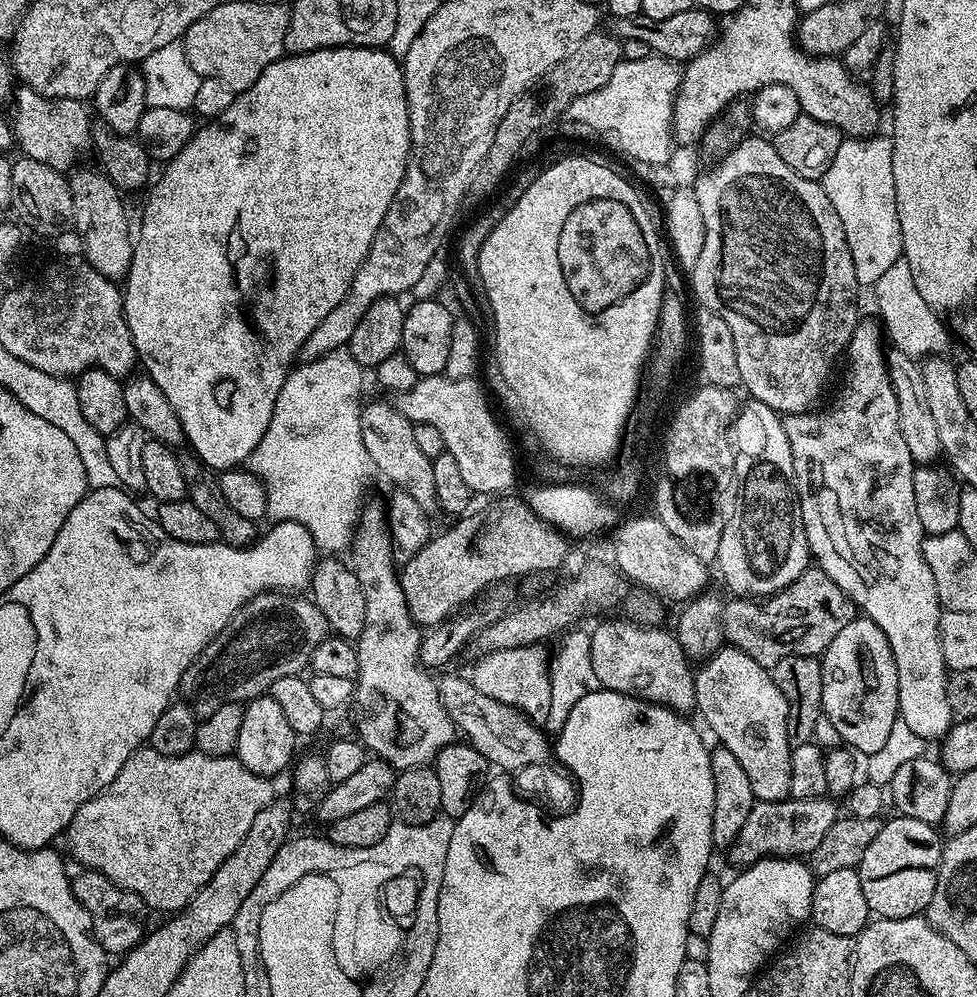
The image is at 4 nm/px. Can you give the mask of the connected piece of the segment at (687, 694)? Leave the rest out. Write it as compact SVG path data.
M631 619L608 620L590 632L590 662L598 674L600 688L637 696L651 704L661 704L681 714L691 713L696 706L696 678L687 654L675 635L664 626L638 624Z

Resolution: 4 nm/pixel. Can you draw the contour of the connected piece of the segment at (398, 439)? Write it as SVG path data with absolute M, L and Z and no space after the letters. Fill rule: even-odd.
M391 403L388 404L364 404L360 410L360 425L362 426L362 442L370 458L375 471L380 471L388 480L396 483L395 487L401 492L412 495L418 506L429 510L437 507L436 491L434 490L434 474L432 473L432 460L422 454L414 438L412 421Z

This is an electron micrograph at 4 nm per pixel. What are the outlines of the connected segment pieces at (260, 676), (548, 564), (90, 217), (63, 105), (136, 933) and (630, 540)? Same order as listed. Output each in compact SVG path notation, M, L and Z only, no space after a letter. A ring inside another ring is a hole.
M263 592L247 600L230 618L227 626L208 643L206 650L194 658L186 674L182 674L179 695L192 707L192 712L198 718L214 714L214 710L223 704L244 704L256 696L265 695L278 678L301 675L305 671L303 668L311 665L318 642L329 635L330 629L322 610L318 610L318 606L307 595Z
M523 499L506 500L500 504L492 504L481 512L474 512L461 515L453 523L457 524L446 529L441 536L440 533L433 535L427 546L411 553L405 559L408 561L405 564L403 561L399 569L400 585L406 594L406 606L412 619L421 626L441 624L457 610L475 601L485 590L508 582L510 578L554 570L563 564L568 554L570 542L567 536L536 515Z
M77 167L68 176L68 185L74 198L74 232L84 243L83 259L106 279L123 281L130 270L134 247L134 232L128 229L128 216L124 213L125 197L99 167Z
M20 86L14 92L16 113L10 116L10 127L15 143L20 144L23 155L38 162L46 162L54 170L67 173L77 167L80 155L89 151L92 144L93 117L88 117L90 108L85 101L70 98L50 98L43 96L27 86ZM88 107L88 108L87 108Z
M80 870L77 876L75 873L71 877L71 881L72 893L78 898L86 914L90 914L92 933L95 934L98 943L104 947L105 953L113 957L116 955L116 958L123 957L125 952L130 951L135 944L144 939L146 935L144 923L147 922L150 912L142 902L142 898L138 898L138 894L119 888L117 884L110 882L110 878L91 870Z
M655 515L625 519L615 529L614 535L616 537L612 540L612 552L616 555L615 567L633 585L641 584L644 587L641 589L649 593L659 597L669 596L672 600L680 600L679 602L687 602L709 587L709 565L690 554L690 550L686 550L686 546L682 546L682 542L678 542L678 538L674 538L674 534L670 534L670 530L666 530L664 523L657 520Z

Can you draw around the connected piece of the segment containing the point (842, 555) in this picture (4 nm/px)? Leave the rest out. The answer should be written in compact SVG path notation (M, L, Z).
M861 319L856 325L851 342L848 344L846 349L848 373L845 374L844 385L840 388L840 397L825 412L809 410L785 415L783 417L784 429L786 430L786 438L790 438L790 454L794 454L796 489L800 495L802 522L806 530L811 559L856 603L857 609L867 619L873 620L878 626L878 630L882 630L882 634L886 634L886 642L894 654L894 666L898 670L899 719L904 720L906 726L910 726L910 730L914 730L914 734L918 738L925 740L925 742L932 742L932 740L940 742L943 741L944 735L947 734L948 729L954 723L954 715L950 708L949 699L946 696L950 669L944 661L942 642L940 641L942 605L938 598L938 586L934 586L934 574L930 574L930 566L926 566L926 558L922 554L926 534L922 530L922 522L918 522L918 505L914 502L914 470L917 465L910 458L910 449L906 446L906 438L902 438L902 426L898 422L898 398L894 394L894 386L890 382L890 374L886 363L886 348L882 343L882 328L875 319L872 320Z

